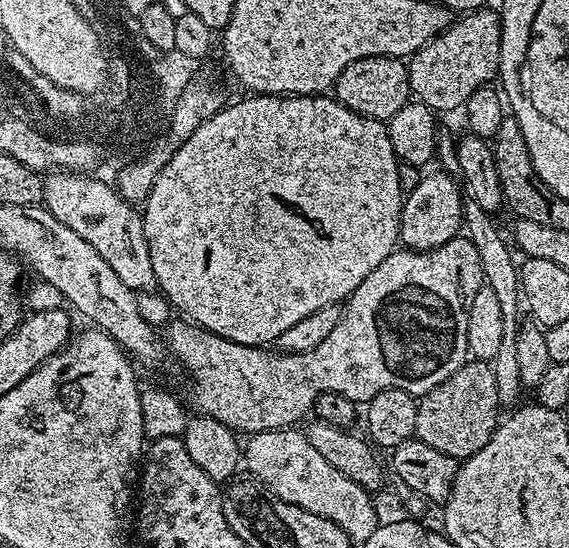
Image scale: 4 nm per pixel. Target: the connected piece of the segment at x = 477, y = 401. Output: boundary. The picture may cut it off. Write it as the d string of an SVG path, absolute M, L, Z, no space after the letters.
M477 360L467 361L448 380L436 384L428 393L418 398L418 411L416 412L416 428L414 429L417 441L436 448L436 452L444 452L444 456L452 456L459 460L471 458L494 434L500 421L500 403L496 392L494 371L487 363Z

